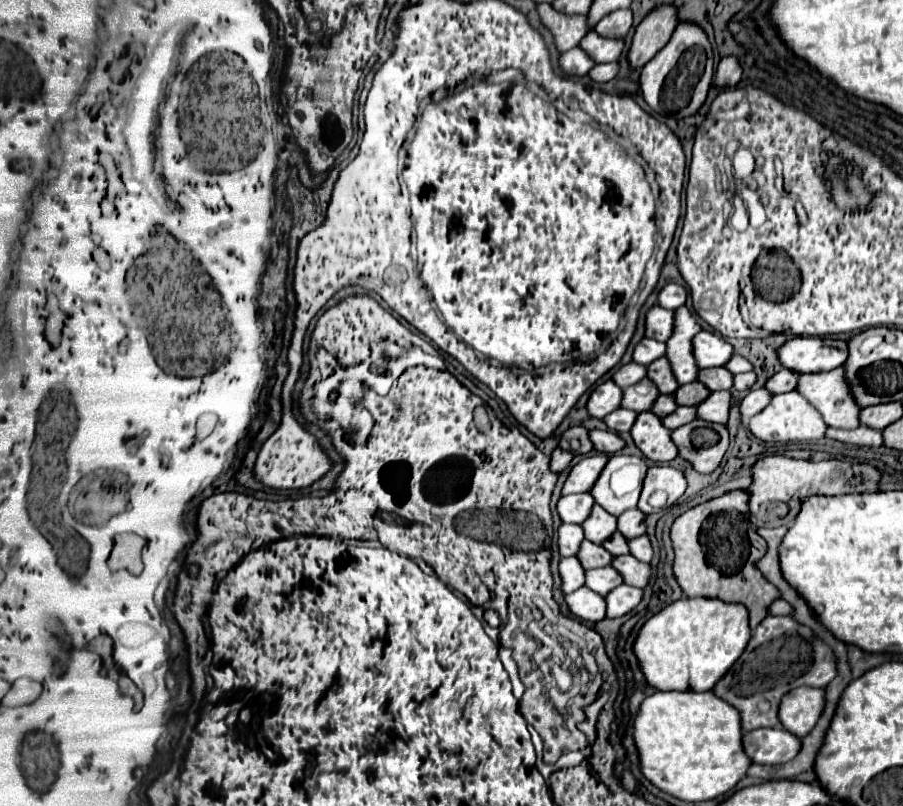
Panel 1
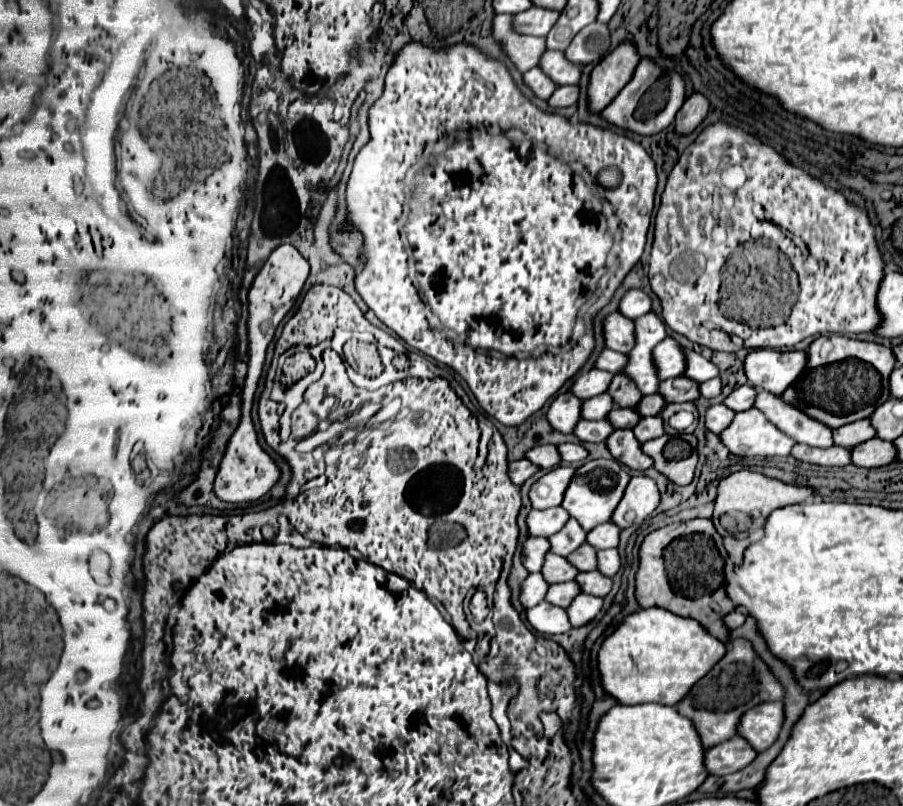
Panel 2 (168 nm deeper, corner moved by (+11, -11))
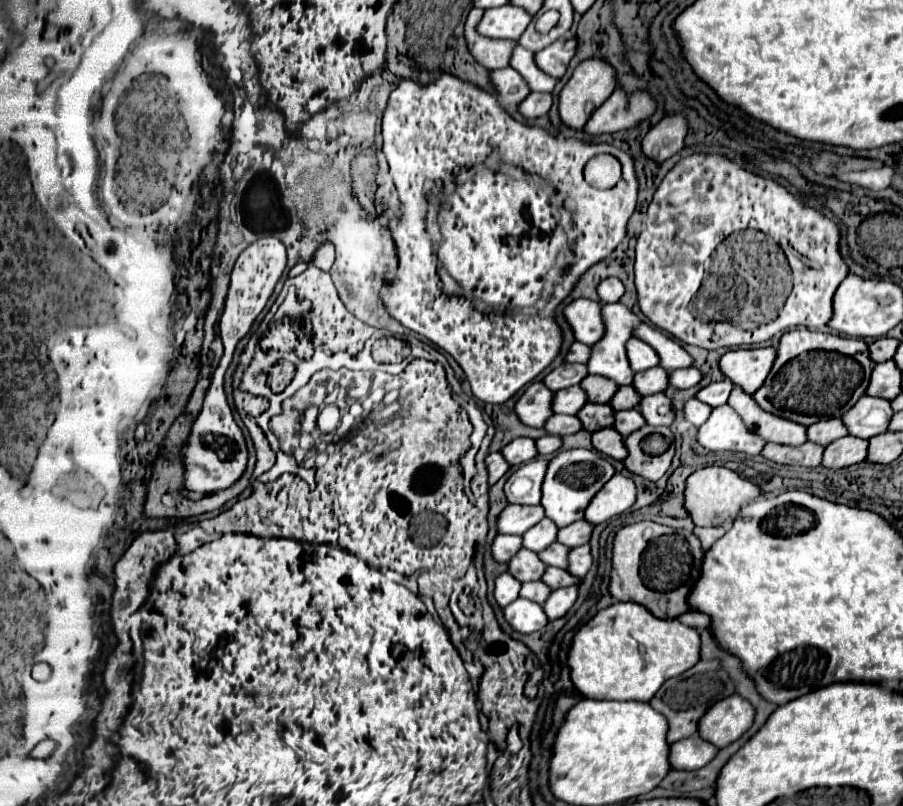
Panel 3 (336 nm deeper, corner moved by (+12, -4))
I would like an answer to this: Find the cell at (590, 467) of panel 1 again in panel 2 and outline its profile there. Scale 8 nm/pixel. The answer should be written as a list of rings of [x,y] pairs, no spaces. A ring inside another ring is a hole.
[[[558,466],[554,470],[550,470],[548,474],[540,476],[528,492],[532,508],[546,510],[546,508],[558,506],[562,502],[562,492],[566,490],[566,484],[570,482],[572,472],[574,472],[574,468],[570,468],[570,466]]]

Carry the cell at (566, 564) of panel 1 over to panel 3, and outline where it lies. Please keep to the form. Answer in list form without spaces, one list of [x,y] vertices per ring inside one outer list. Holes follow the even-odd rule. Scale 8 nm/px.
[[[503,573],[495,579],[495,599],[501,607],[519,599],[519,591],[521,591],[521,581],[517,581],[511,573]]]

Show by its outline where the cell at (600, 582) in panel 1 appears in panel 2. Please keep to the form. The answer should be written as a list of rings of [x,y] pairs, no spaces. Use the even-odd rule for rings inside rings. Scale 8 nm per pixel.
[[[562,582],[562,584],[550,584],[544,600],[554,604],[554,606],[560,606],[560,608],[566,608],[566,604],[570,604],[570,600],[574,600],[574,596],[578,596],[578,584],[574,582]]]

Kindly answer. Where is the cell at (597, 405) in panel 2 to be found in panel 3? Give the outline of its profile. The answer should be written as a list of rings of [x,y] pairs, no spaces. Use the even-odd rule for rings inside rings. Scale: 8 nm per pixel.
[[[579,385],[557,391],[553,399],[553,411],[563,415],[577,415],[585,405],[587,405],[587,397]]]

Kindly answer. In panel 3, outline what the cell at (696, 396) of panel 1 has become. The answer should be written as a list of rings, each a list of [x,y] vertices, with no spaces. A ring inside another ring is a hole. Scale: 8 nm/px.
[[[621,387],[615,397],[609,401],[609,405],[613,405],[617,411],[619,409],[635,409],[641,403],[641,395],[637,395],[637,391],[633,387]]]

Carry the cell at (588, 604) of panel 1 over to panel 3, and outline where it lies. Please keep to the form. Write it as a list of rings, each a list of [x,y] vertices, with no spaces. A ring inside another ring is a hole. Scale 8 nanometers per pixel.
[[[517,599],[505,609],[505,619],[511,623],[511,627],[519,633],[535,633],[547,627],[549,617],[545,617],[545,609],[541,609],[539,603],[529,599]]]

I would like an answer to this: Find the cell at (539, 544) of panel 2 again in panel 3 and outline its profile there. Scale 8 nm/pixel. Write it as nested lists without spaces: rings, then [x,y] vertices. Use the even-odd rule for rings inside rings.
[[[499,535],[493,541],[493,557],[499,563],[507,563],[509,557],[513,557],[513,553],[521,551],[521,537],[519,535]]]

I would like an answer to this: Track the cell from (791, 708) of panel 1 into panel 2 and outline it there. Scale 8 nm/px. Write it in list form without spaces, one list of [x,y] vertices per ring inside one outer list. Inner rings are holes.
[[[782,702],[758,704],[742,714],[736,734],[742,736],[754,750],[762,752],[778,738],[782,722],[784,722]]]

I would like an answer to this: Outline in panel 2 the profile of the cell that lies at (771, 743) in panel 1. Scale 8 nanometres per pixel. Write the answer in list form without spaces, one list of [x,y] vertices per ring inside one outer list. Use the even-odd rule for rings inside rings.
[[[732,736],[730,740],[704,750],[704,766],[708,774],[724,776],[750,764],[754,756],[756,752],[746,746],[746,740],[740,740],[740,736]]]

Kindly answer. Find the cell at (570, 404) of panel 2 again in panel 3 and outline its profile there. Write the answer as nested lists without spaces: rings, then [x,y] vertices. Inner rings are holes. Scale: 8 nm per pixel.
[[[533,381],[533,383],[525,389],[525,393],[521,395],[521,399],[517,401],[515,411],[517,411],[519,419],[521,419],[525,425],[529,425],[529,427],[545,427],[545,421],[553,415],[553,391],[551,391],[547,385],[543,385],[541,381]]]

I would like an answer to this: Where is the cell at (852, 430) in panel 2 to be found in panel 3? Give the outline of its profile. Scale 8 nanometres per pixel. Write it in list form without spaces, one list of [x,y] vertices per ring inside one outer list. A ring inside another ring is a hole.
[[[835,417],[835,419],[825,419],[825,421],[817,421],[807,429],[807,437],[809,441],[817,443],[817,445],[829,445],[841,437],[849,435],[849,431],[845,429],[845,423]]]

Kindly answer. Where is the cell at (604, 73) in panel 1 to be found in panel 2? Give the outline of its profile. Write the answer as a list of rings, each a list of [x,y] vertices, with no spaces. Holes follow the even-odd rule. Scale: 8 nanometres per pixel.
[[[566,86],[566,88],[556,88],[552,92],[552,96],[548,98],[548,106],[552,108],[566,108],[566,106],[572,106],[576,104],[578,100],[578,86]]]

